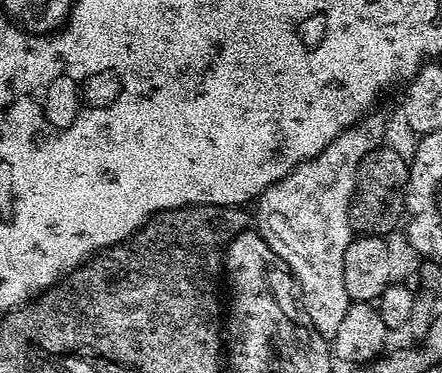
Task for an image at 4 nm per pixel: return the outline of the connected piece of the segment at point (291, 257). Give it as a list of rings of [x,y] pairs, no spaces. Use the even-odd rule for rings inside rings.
[[[371,110],[362,119],[355,122],[348,130],[344,130],[320,154],[311,160],[305,160],[296,166],[283,180],[277,180],[272,186],[263,190],[257,197],[258,224],[256,230],[272,246],[272,250],[286,263],[293,272],[302,291],[302,301],[320,334],[328,342],[333,341],[336,330],[344,322],[344,314],[348,314],[352,303],[344,286],[344,254],[351,239],[350,199],[356,186],[356,174],[364,154],[372,154],[372,150],[383,147],[386,136],[386,116],[379,110]]]

